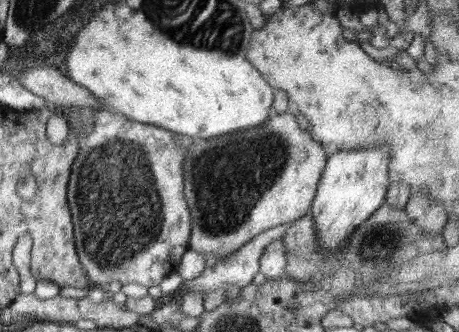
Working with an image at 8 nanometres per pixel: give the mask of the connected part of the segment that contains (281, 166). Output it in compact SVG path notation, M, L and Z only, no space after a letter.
M291 109L283 114L273 112L258 127L225 134L221 136L221 142L219 138L198 140L201 140L199 144L187 147L187 158L183 163L184 195L192 218L189 249L215 254L218 260L239 250L254 236L309 214L317 183L323 175L331 151L300 127Z

